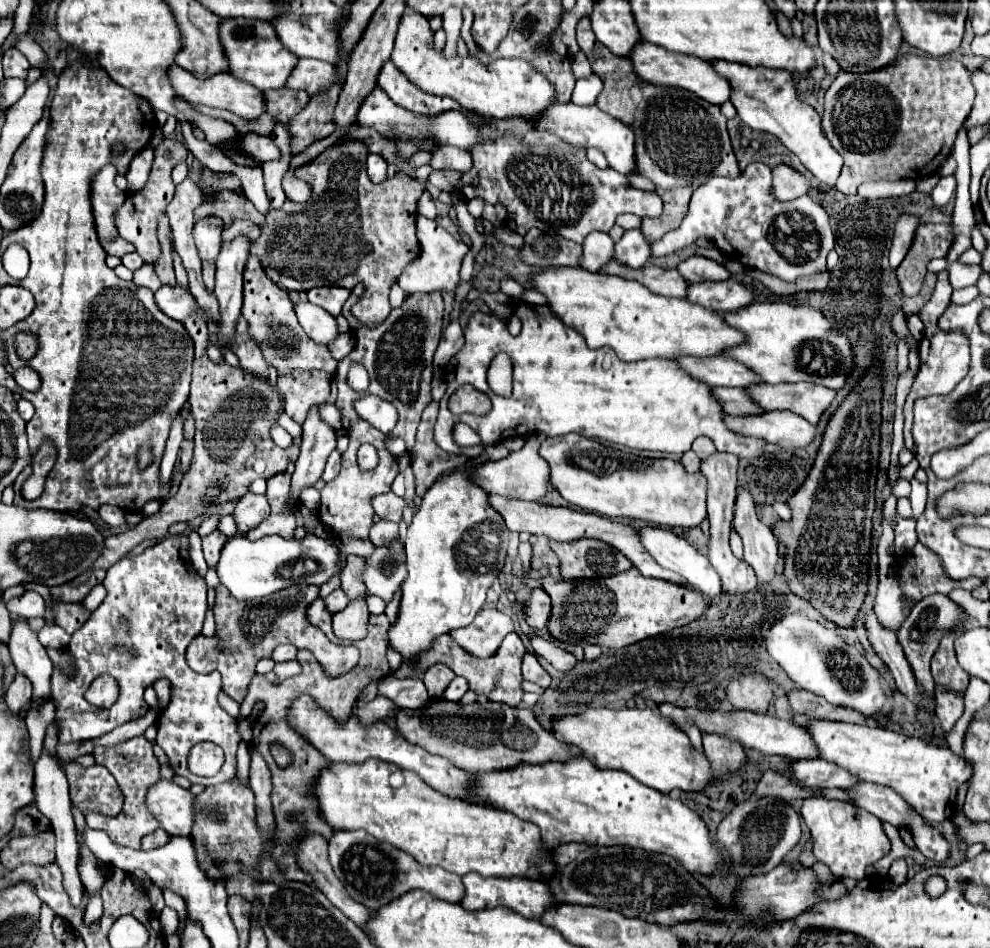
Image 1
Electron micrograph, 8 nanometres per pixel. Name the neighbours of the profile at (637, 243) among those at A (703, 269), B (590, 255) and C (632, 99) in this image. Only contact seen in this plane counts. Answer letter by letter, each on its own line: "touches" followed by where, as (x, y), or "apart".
A: apart
B: touches (614, 250)
C: touches (645, 234)

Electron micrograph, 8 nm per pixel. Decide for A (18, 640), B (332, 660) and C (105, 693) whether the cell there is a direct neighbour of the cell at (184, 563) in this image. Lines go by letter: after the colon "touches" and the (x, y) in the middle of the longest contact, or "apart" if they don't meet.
A: touches (49, 681)
B: touches (197, 671)
C: touches (93, 681)

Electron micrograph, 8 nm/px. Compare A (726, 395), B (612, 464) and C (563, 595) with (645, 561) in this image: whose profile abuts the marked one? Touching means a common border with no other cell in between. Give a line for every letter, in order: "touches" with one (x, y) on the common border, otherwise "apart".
A: apart
B: touches (597, 513)
C: touches (657, 577)

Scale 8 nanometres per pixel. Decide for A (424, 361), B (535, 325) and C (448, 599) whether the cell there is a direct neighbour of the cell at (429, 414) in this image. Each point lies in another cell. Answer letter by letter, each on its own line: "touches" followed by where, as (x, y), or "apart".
A: touches (422, 412)
B: touches (436, 441)
C: touches (439, 477)

